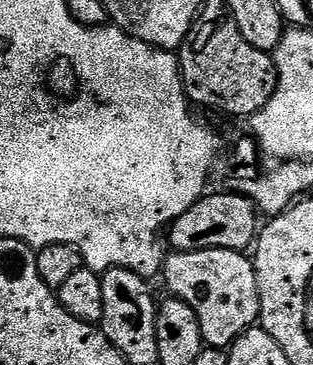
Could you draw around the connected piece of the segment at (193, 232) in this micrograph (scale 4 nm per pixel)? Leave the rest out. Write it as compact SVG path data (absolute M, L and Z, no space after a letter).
M234 190L219 192L216 196L204 195L181 218L171 223L171 248L177 252L196 252L197 250L233 250L243 252L250 249L257 239L255 203L248 196L240 196Z

